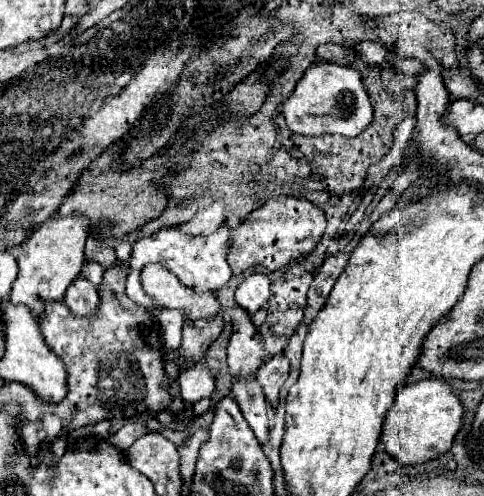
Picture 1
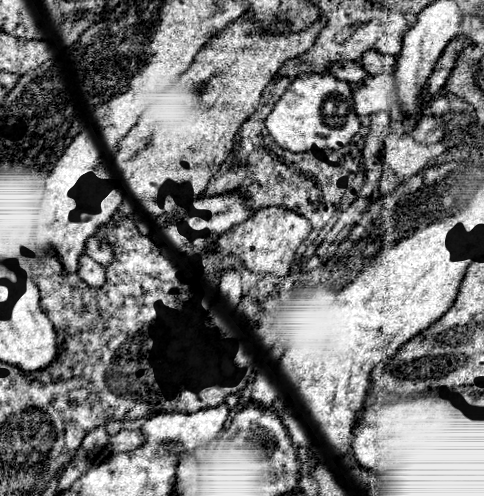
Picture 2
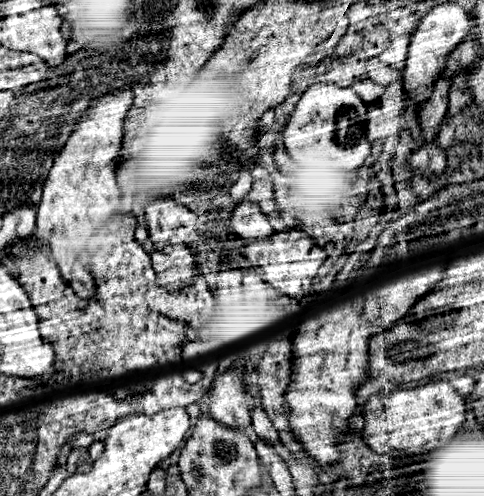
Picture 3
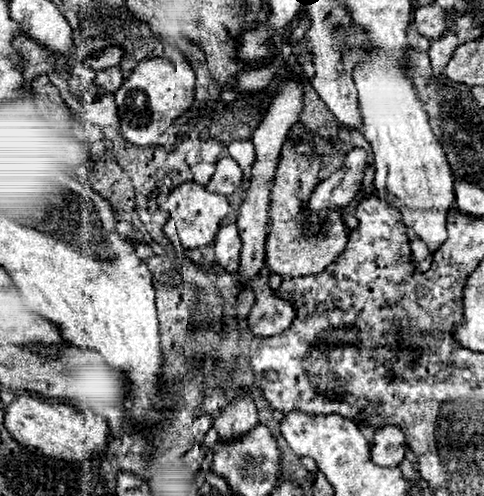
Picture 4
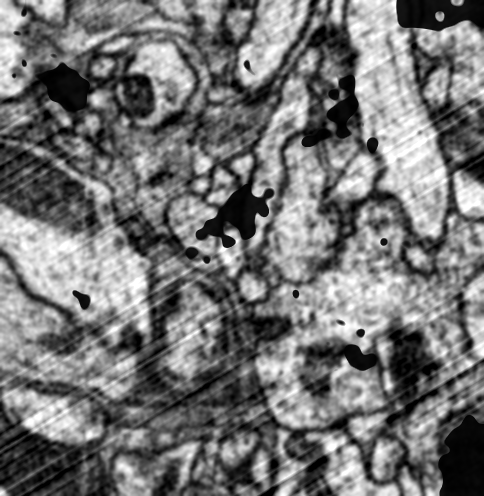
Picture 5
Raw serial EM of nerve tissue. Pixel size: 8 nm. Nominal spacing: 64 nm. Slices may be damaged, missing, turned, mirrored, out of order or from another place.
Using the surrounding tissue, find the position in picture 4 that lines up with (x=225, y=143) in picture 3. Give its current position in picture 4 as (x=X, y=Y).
(x=270, y=130)

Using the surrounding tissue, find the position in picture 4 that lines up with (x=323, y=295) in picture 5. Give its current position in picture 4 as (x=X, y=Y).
(x=322, y=283)

